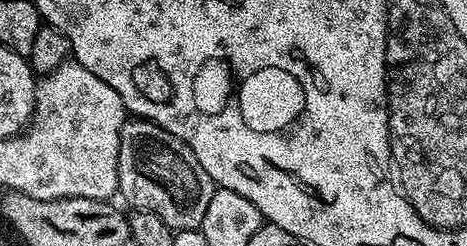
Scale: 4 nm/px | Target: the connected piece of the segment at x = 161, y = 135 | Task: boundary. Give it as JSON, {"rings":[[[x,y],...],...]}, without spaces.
{"rings":[[[126,119],[119,138],[119,178],[117,191],[130,209],[142,208],[159,214],[174,230],[197,230],[207,214],[215,185],[213,179],[199,166],[199,158],[175,134],[167,134],[149,120]]]}

